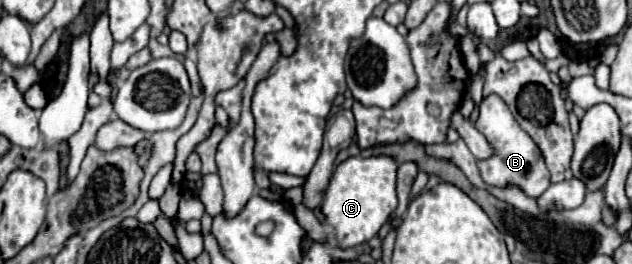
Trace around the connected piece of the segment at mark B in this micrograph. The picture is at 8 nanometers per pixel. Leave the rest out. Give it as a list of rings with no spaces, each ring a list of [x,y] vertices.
[[[494,93],[484,97],[480,103],[480,117],[474,125],[494,149],[492,157],[478,161],[478,169],[488,187],[512,185],[512,187],[520,187],[528,197],[540,197],[548,189],[550,173],[544,163],[542,151],[532,141],[532,137],[518,125],[518,121],[510,113],[508,105],[502,101],[502,97],[498,97]]]

